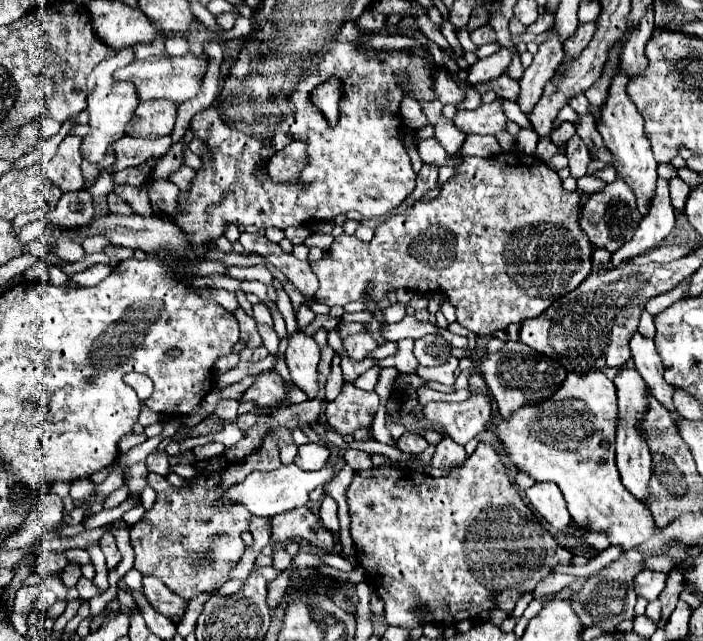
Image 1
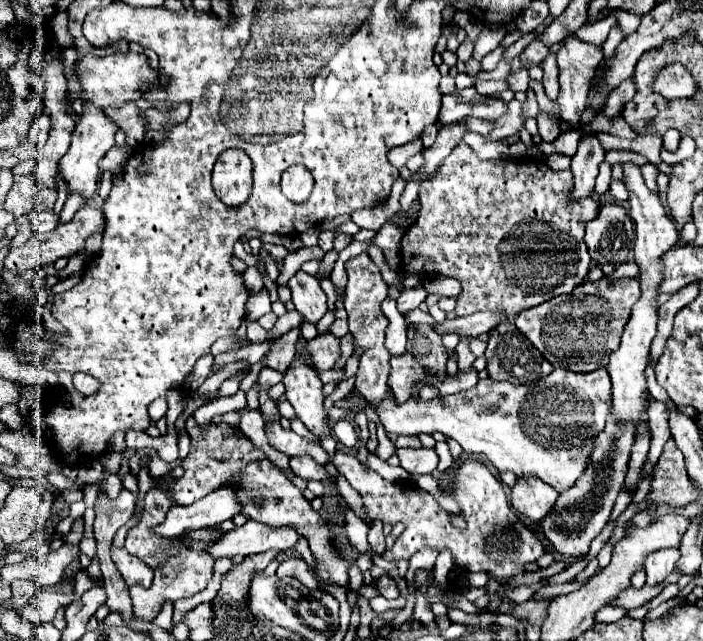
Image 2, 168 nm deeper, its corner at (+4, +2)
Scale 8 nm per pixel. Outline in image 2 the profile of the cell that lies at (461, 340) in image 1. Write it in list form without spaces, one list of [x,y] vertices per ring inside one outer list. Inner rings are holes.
[[[555,369],[551,375],[539,379],[535,385],[511,385],[511,383],[499,383],[499,381],[493,381],[493,379],[481,379],[477,381],[475,387],[467,389],[467,391],[461,391],[461,393],[455,393],[455,395],[445,395],[445,397],[439,397],[439,399],[433,399],[433,401],[427,401],[427,403],[421,403],[417,397],[415,399],[409,399],[405,401],[403,405],[395,405],[395,399],[393,395],[385,395],[383,403],[377,407],[377,415],[383,423],[383,427],[389,431],[389,433],[395,433],[395,435],[419,435],[419,433],[433,433],[433,431],[441,431],[443,435],[455,439],[467,453],[483,453],[487,455],[487,459],[501,471],[513,471],[517,477],[527,477],[527,475],[533,475],[533,477],[539,477],[541,481],[549,483],[557,493],[563,493],[567,491],[569,487],[573,487],[577,483],[577,479],[583,475],[585,467],[587,467],[587,459],[591,455],[591,447],[595,445],[595,435],[599,435],[599,431],[603,431],[605,423],[607,423],[607,417],[609,417],[609,411],[611,411],[611,379],[607,375],[607,369],[597,369],[597,371],[591,371],[591,373],[573,373],[573,371],[567,371],[567,369]]]

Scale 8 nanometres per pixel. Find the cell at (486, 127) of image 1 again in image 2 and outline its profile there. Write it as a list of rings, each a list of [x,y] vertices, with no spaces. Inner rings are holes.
[[[459,121],[455,125],[443,125],[439,129],[437,141],[429,149],[425,149],[425,165],[421,167],[421,171],[417,175],[413,175],[413,179],[421,179],[423,175],[435,171],[441,165],[441,161],[461,143],[465,133],[467,133],[467,127],[463,121]]]

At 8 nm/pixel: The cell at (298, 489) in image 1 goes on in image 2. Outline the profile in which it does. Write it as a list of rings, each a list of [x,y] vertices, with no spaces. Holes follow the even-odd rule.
[[[219,487],[203,499],[191,505],[171,507],[165,523],[155,527],[155,533],[163,537],[179,537],[185,531],[219,525],[239,513],[239,503],[235,503],[235,487]]]

